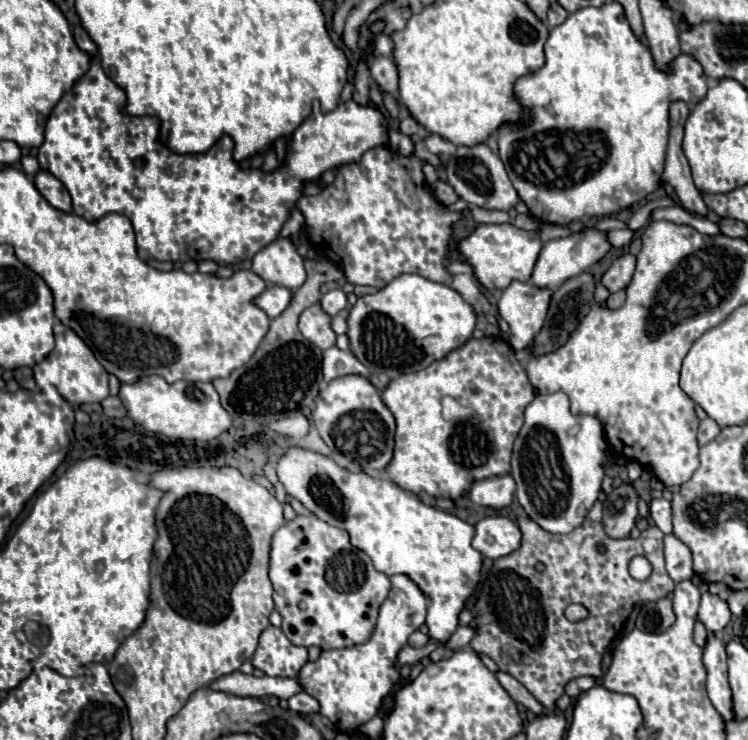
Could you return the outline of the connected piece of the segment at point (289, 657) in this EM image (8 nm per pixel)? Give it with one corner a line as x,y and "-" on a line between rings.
268,626
260,634
260,644
252,658
254,668
262,670
266,676
282,676
282,678
296,676
306,662
308,650
290,644
286,634
276,626

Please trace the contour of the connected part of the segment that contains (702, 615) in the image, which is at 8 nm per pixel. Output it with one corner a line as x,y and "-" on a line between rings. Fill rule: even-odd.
706,582
700,584
700,592
702,592
702,600
700,600
700,610
698,610
698,620
704,622
704,626
710,632
724,630
732,618
728,604
722,598
718,598
716,594
710,594

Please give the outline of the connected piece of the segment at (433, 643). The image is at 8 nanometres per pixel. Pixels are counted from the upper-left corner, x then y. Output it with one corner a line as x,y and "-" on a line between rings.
428,640
428,644
424,648
410,648
406,646
400,654
398,654
398,666
404,666
404,664
416,664
420,662
422,658
428,658
436,648
440,646
446,646
446,642
438,642
438,640

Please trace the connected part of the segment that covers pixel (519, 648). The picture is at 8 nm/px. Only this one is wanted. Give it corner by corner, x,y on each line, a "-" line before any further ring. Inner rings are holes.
596,502
582,526
570,534
550,534
530,518
516,520
522,530
522,546
494,560
488,578
480,586
478,614
472,620
480,628
470,646
488,654
500,670
524,684
546,710
554,708
572,678
602,676
602,654
638,604
660,600
674,592
674,580
664,568
664,534
650,526
636,540
612,540
604,534
600,518
602,504
-
638,554
648,556
654,568
644,582
628,574
628,562
-
568,604
582,604
588,610
588,618
570,622
564,616

